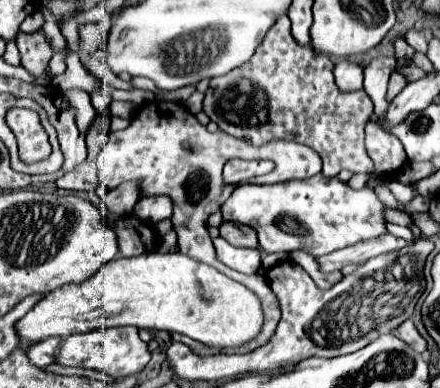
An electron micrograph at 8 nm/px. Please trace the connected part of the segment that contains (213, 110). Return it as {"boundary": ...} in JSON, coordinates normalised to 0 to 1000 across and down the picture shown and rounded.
{"boundary":[[[652,44],[616,70],[561,162],[475,209],[461,286],[502,338],[580,374],[598,374],[616,358],[652,358],[716,384],[734,410],[734,451],[743,456],[761,456],[775,436],[793,436],[802,446],[834,446],[839,482],[884,482],[911,523],[934,523],[948,503],[934,477],[916,477],[902,461],[866,461],[843,441],[843,410],[825,369],[825,327],[848,296],[839,245],[825,229],[775,240],[761,224],[757,157],[739,142],[716,142],[707,116],[670,111]]]}

